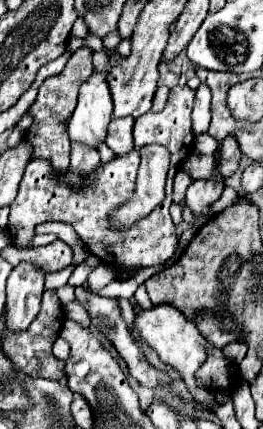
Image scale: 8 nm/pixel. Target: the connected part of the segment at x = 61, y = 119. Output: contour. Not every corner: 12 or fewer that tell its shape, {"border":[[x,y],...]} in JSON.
{"border":[[81,46],[49,76],[31,108],[23,140],[33,158],[69,170],[67,122],[79,86],[95,72]]}

